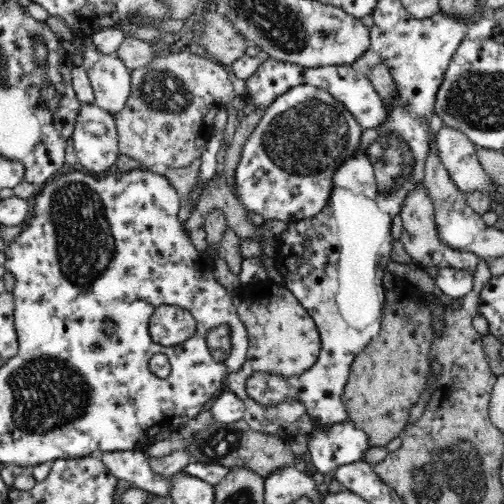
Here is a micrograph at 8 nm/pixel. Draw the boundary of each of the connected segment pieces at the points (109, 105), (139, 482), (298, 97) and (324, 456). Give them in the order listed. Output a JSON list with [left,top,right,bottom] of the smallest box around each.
[[76,37,131,115],[97,450,172,497],[234,84,363,230],[307,419,370,474]]

